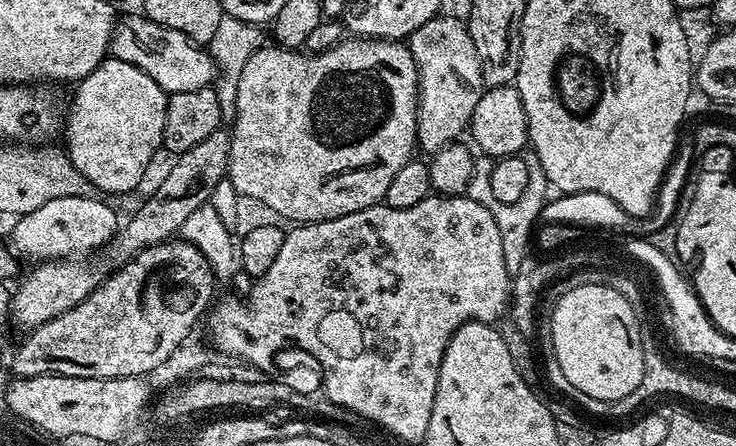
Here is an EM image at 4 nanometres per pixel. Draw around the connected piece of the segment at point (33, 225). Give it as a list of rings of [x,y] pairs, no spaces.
[[[66,197],[54,198],[53,201],[46,202],[44,206],[39,206],[33,213],[27,213],[15,221],[12,228],[12,240],[10,244],[21,257],[33,256],[36,262],[53,262],[55,260],[66,260],[69,258],[84,258],[89,254],[105,247],[108,241],[115,235],[118,227],[116,212],[108,204],[103,204],[103,199],[94,197]]]

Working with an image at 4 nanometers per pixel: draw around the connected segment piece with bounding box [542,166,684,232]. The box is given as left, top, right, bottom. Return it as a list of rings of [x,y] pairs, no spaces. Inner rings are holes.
[[[677,166],[669,167],[663,184],[660,185],[658,199],[654,205],[654,211],[641,218],[626,214],[626,210],[622,210],[610,198],[606,198],[606,194],[598,194],[597,192],[570,192],[567,194],[557,195],[555,198],[549,199],[544,205],[542,213],[543,219],[549,224],[564,224],[587,226],[592,228],[625,228],[628,232],[656,232],[659,228],[664,228],[668,224],[668,219],[672,215],[675,217],[676,199],[680,196],[680,187],[684,184],[684,172]]]

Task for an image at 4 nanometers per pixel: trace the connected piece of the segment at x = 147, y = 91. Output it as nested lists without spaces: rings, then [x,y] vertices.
[[[106,58],[100,63],[94,71],[86,77],[85,80],[79,81],[75,85],[76,93],[72,96],[72,105],[68,108],[68,124],[66,120],[66,136],[68,132],[68,144],[66,143],[66,151],[70,162],[75,166],[100,194],[106,192],[132,192],[144,180],[144,175],[148,172],[148,167],[152,164],[152,159],[156,156],[156,151],[161,151],[164,143],[164,131],[166,130],[166,106],[168,105],[169,93],[162,90],[162,86],[158,86],[158,82],[154,82],[154,78],[150,78],[150,74],[142,74],[142,70],[138,70],[138,66],[130,66],[130,62],[122,62]]]

